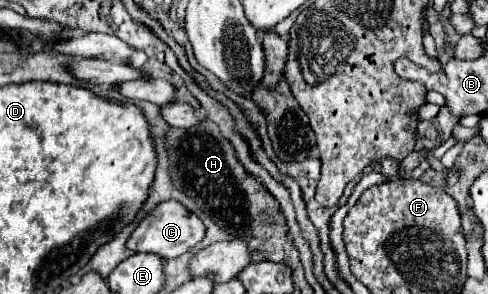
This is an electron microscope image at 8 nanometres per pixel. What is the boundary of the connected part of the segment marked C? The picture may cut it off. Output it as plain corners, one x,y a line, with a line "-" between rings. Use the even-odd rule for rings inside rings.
167,200
157,204
151,212
145,214
145,218
139,222
139,226
133,230
133,234
127,240
127,248
131,252
153,252
165,260
177,258
185,254
189,248
193,248
201,238
205,236
203,222
191,214
185,206
181,206
175,200

